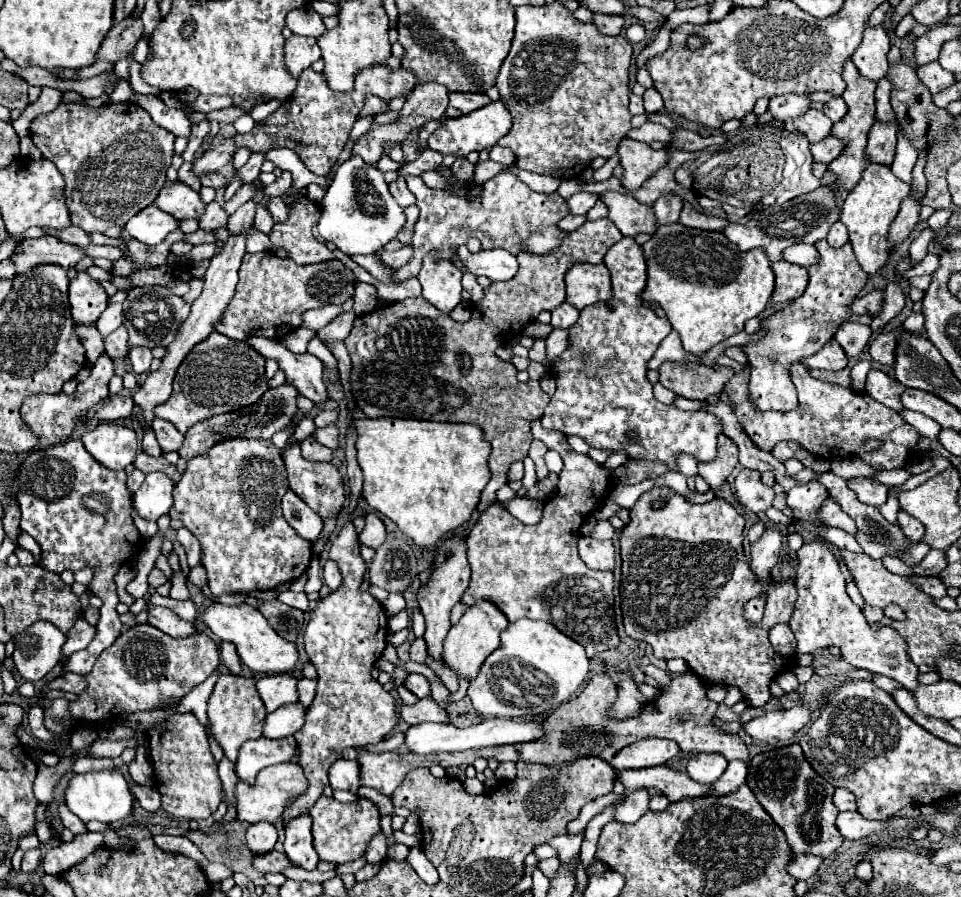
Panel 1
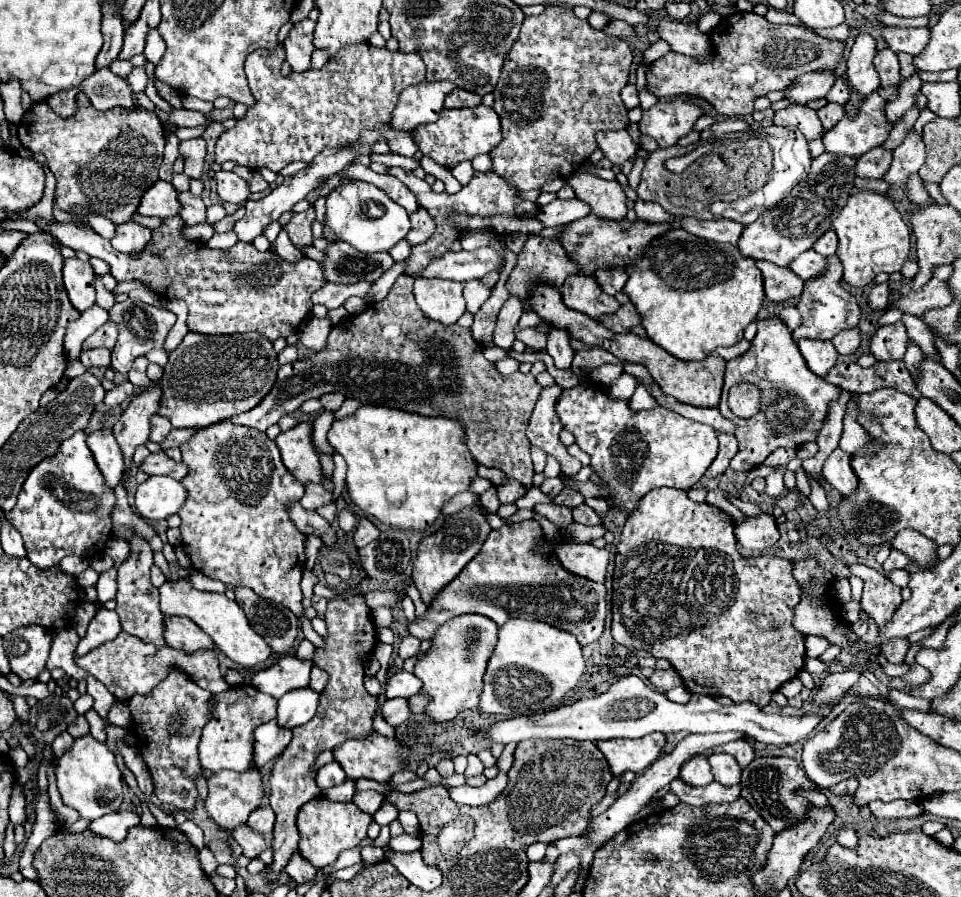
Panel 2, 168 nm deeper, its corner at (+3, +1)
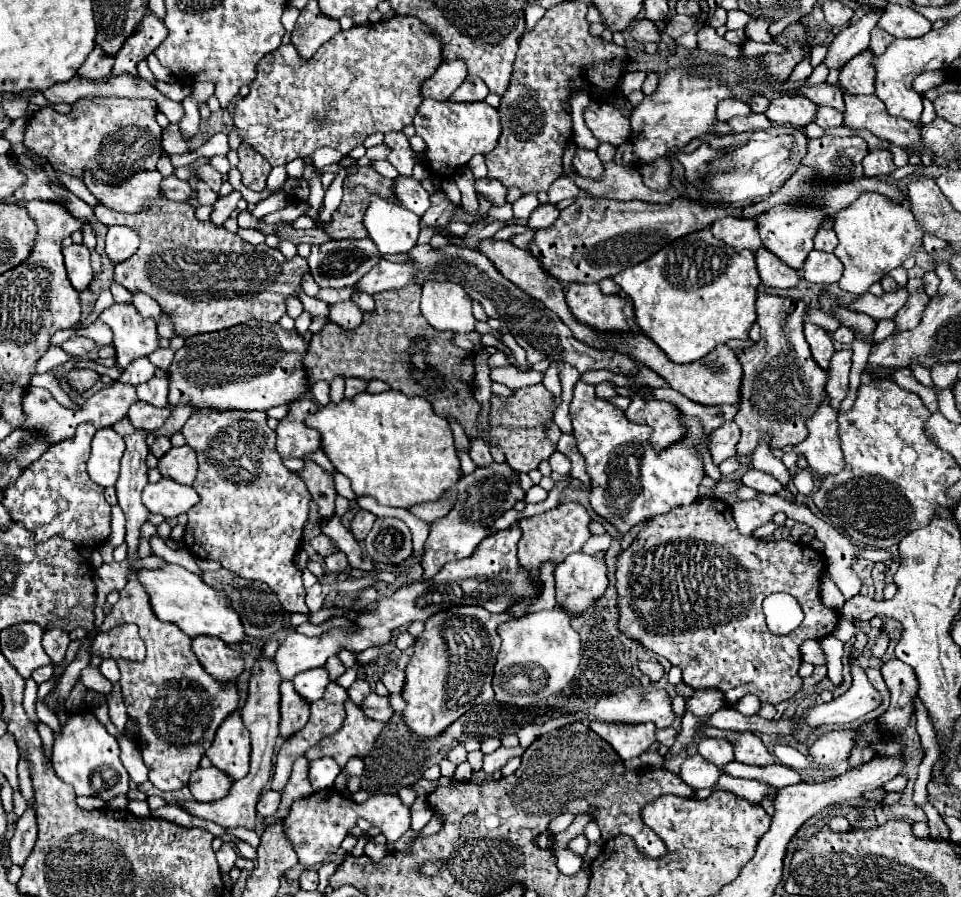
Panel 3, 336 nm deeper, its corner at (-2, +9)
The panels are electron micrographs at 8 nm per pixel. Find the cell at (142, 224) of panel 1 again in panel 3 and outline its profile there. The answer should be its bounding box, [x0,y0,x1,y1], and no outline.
[105,225,139,267]

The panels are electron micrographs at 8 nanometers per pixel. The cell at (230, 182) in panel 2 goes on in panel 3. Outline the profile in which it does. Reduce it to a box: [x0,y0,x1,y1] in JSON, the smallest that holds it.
[211,191,241,227]

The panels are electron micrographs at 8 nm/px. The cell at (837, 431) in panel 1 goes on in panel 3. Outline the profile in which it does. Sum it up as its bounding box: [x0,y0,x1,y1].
[735,291,827,455]

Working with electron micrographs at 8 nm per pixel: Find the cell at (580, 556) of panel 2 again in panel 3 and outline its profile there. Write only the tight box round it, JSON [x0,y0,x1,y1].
[555,553,607,615]

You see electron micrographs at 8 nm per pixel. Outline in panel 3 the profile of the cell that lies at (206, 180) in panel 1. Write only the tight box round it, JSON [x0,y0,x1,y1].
[161,125,189,153]

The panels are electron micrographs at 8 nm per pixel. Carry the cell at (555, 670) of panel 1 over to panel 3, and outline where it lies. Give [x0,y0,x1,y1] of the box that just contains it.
[493,607,581,707]

